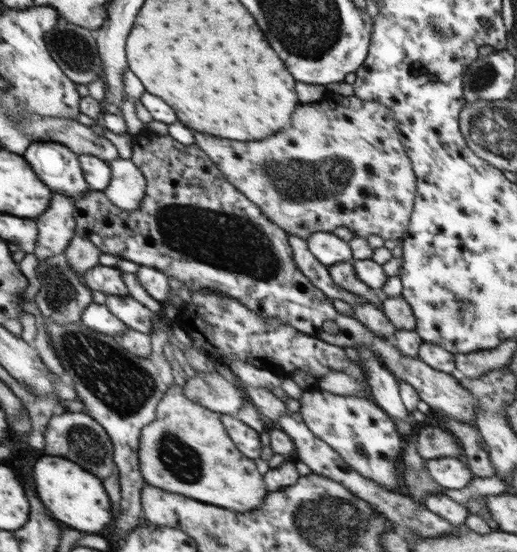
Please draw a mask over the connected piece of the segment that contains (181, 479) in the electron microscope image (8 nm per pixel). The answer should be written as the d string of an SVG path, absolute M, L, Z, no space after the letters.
M175 385L169 392L167 396L164 396L163 400L158 409L158 417L145 427L143 431L143 436L141 437L141 468L144 478L147 480L148 484L151 486L157 486L157 488L163 488L163 490L169 490L169 492L175 492L179 494L184 494L191 496L191 498L197 498L201 502L207 502L214 504L215 506L227 507L234 511L239 511L239 513L247 513L247 511L253 511L257 507L261 507L265 501L267 501L267 482L265 482L265 476L259 472L257 468L257 462L252 458L249 458L234 441L234 438L229 434L227 430L226 422L223 421L223 413L214 411L209 407L203 406L203 403L198 403L193 401L187 393L185 393L185 386Z

